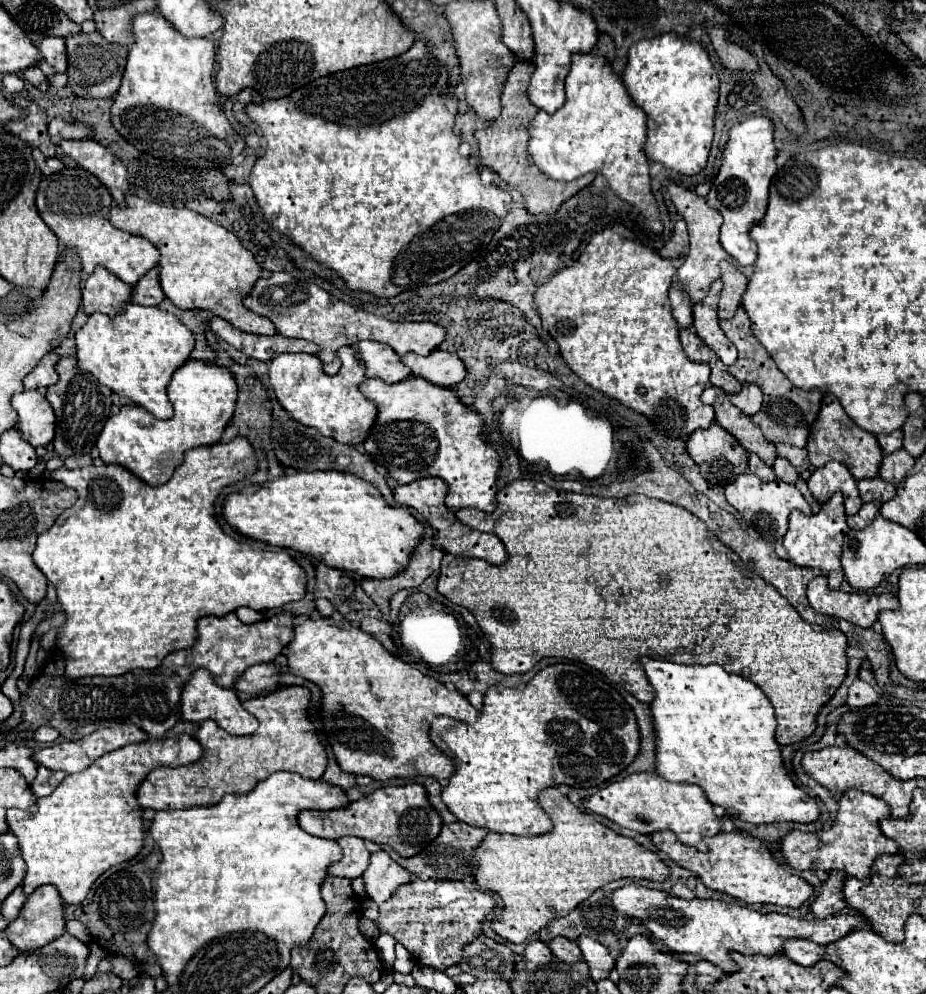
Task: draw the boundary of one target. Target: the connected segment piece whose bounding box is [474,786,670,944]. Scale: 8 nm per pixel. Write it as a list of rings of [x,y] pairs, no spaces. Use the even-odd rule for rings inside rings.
[[[556,786],[540,792],[540,804],[554,822],[552,832],[530,838],[488,834],[478,852],[474,852],[478,860],[478,886],[496,892],[504,900],[500,920],[492,922],[494,932],[504,940],[514,944],[526,942],[552,920],[570,914],[580,902],[590,898],[594,890],[606,886],[608,882],[620,878],[664,882],[670,876],[670,868],[658,858],[656,852],[600,824],[592,818],[592,814],[576,808]]]

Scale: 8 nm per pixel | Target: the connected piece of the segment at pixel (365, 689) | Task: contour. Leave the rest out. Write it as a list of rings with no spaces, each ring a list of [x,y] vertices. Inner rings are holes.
[[[318,618],[306,620],[294,628],[296,638],[288,646],[288,666],[292,674],[298,674],[320,686],[324,692],[324,706],[320,712],[322,736],[334,750],[334,756],[344,772],[372,776],[374,780],[410,778],[410,776],[432,776],[436,780],[448,780],[454,774],[454,762],[438,750],[430,740],[430,724],[434,718],[448,716],[466,724],[478,720],[478,710],[458,690],[448,690],[442,682],[422,674],[404,660],[392,656],[374,636],[366,634],[358,626],[336,620]],[[328,718],[334,720],[334,728],[328,728]]]

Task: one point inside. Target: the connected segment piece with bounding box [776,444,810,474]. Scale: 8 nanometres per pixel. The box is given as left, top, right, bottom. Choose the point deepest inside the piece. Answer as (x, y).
(798, 456)

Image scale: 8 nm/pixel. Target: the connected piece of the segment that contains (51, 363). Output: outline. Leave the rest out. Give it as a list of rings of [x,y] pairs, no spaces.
[[[56,352],[46,354],[46,356],[38,362],[38,366],[36,366],[30,374],[24,376],[24,388],[26,388],[26,390],[44,390],[44,388],[56,384],[58,374],[56,374],[54,366],[56,366],[58,358],[60,358],[60,356],[58,356]]]

